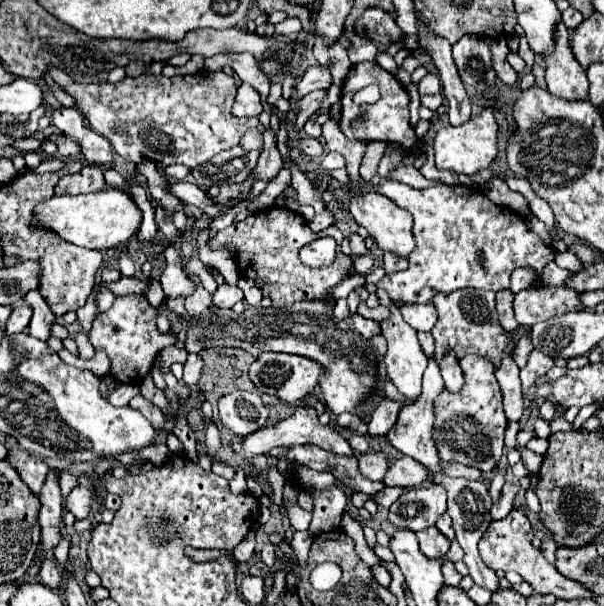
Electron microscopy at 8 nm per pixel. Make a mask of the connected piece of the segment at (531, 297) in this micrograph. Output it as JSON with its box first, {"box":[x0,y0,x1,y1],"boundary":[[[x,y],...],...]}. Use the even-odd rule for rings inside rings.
{"box":[513,261,583,327],"boundary":[[[551,261],[539,273],[543,285],[523,289],[515,295],[513,309],[517,323],[533,327],[535,323],[547,321],[551,317],[577,311],[577,307],[581,305],[579,295],[583,293],[567,287],[567,279],[571,279],[571,275],[573,273],[569,269],[563,269],[555,261]]]}

